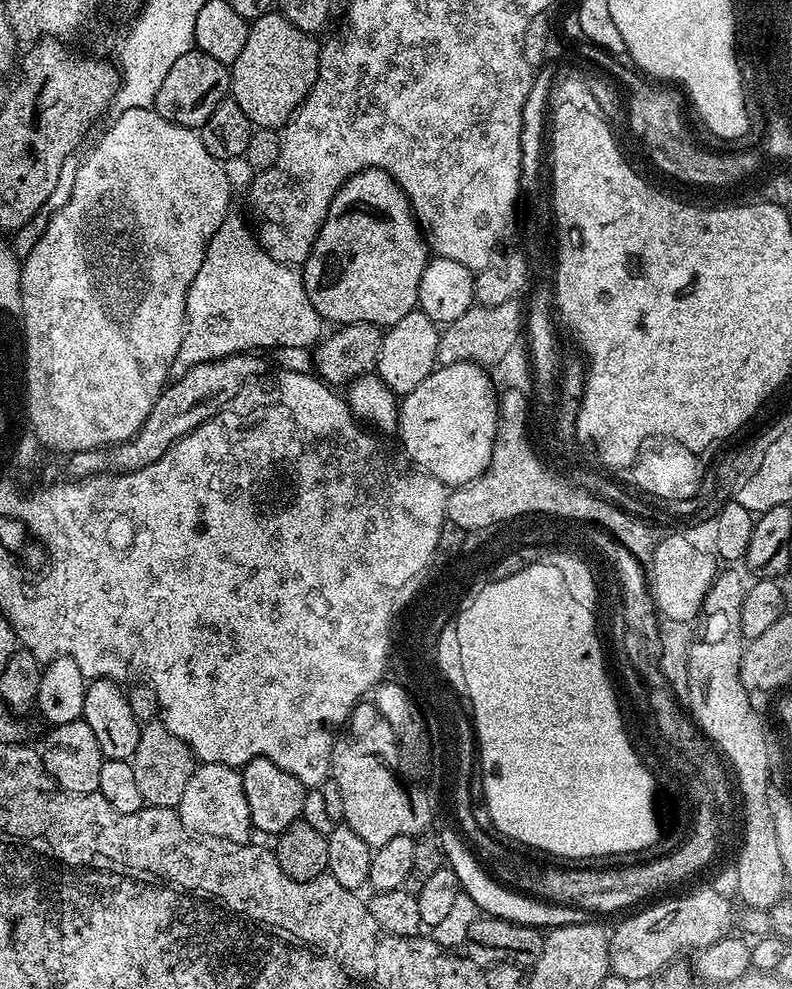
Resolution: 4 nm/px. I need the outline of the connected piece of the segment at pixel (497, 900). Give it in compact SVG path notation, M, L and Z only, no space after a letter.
M457 832L439 833L440 848L444 852L447 867L454 870L461 889L470 897L474 898L477 909L489 916L497 916L503 920L509 920L515 924L528 924L531 928L551 930L562 926L574 926L585 923L586 914L581 908L567 908L561 904L549 904L534 896L526 896L523 892L517 892L503 884L484 867L478 859L477 853L472 852L464 845L465 837Z

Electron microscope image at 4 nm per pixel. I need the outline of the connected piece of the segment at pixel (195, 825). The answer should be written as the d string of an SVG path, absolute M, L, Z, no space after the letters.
M200 764L194 770L178 809L180 820L189 832L200 838L213 836L216 840L229 840L229 845L249 843L248 832L253 831L250 806L246 806L246 790L242 790L240 772L225 764Z

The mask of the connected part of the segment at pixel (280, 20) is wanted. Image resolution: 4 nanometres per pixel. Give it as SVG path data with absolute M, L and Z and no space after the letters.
M279 10L262 14L257 20L248 25L246 46L242 46L242 54L230 66L232 87L230 99L242 106L242 114L257 129L276 128L283 129L284 125L292 119L300 103L310 94L314 82L318 78L320 69L320 48L316 44L315 35L303 32L283 16Z

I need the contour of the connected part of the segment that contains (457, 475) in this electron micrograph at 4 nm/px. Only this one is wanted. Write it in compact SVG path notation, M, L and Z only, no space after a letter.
M458 362L457 364L446 364L437 367L435 372L428 375L426 382L422 382L422 386L414 386L414 390L410 390L410 394L399 401L400 422L398 425L398 437L400 436L400 444L404 447L405 454L413 460L411 463L415 465L419 471L427 472L428 475L433 476L434 479L442 482L449 488L463 488L464 485L474 482L486 470L486 466L492 457L492 447L494 446L494 438L496 437L498 392L497 389L492 389L492 380L484 372L487 371L485 371L481 365L471 362Z

